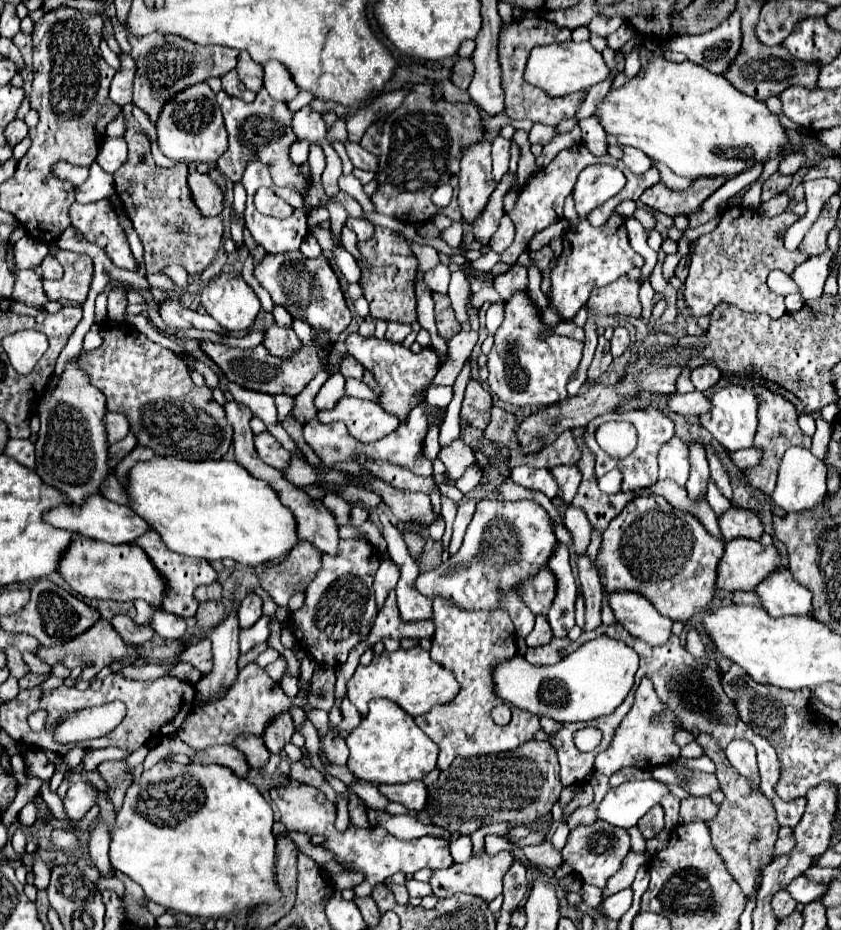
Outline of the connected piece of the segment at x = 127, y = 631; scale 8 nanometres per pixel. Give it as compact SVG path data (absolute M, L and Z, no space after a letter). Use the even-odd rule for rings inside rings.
M114 615L112 617L112 627L114 631L118 631L122 635L122 641L130 643L130 645L140 645L140 643L148 643L154 635L154 631L148 625L136 625L130 617L126 615Z

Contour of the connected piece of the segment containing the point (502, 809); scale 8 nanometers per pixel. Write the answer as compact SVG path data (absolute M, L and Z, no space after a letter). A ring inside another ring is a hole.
M530 741L498 755L454 759L446 771L440 771L438 781L428 785L426 813L432 825L446 829L448 835L472 835L476 829L500 821L516 825L532 823L550 813L560 791L558 759L552 745L548 741Z

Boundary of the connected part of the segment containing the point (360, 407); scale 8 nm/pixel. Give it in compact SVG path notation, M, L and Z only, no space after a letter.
M344 395L334 409L318 411L314 419L318 419L320 423L342 421L348 427L350 435L354 435L354 439L362 443L372 443L374 439L382 439L400 425L398 419L382 411L378 403L348 395Z

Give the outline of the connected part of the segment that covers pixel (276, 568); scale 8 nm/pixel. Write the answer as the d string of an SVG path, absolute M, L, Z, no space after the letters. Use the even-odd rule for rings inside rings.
M308 541L298 543L282 561L272 563L260 575L260 587L272 597L280 607L288 605L294 593L306 591L308 583L316 577L320 569L320 553Z

